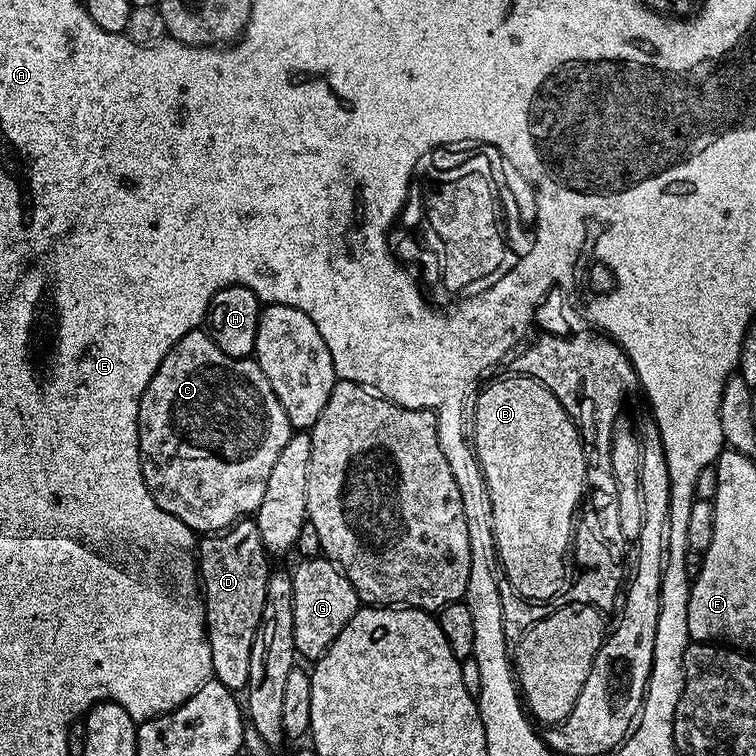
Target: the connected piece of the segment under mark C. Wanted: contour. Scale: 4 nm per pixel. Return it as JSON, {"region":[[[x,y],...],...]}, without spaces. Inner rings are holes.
{"region":[[[197,330],[186,334],[162,358],[154,378],[150,378],[150,386],[142,394],[142,402],[138,410],[138,442],[140,443],[140,465],[146,486],[166,514],[174,514],[178,522],[182,522],[186,527],[192,529],[196,534],[215,534],[223,532],[225,528],[235,524],[241,518],[251,517],[262,506],[262,494],[266,494],[266,482],[270,482],[270,470],[274,470],[274,462],[278,462],[278,454],[282,454],[282,449],[286,447],[286,442],[290,442],[293,434],[293,426],[286,418],[286,410],[278,402],[270,382],[266,382],[266,374],[257,366],[255,359],[245,358],[235,360],[230,354],[222,354],[218,346],[213,342],[207,331]]]}

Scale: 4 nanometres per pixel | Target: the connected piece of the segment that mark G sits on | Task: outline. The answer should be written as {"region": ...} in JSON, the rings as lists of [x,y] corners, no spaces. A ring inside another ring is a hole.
{"region":[[[304,558],[294,568],[294,646],[301,657],[315,662],[342,634],[346,622],[354,618],[362,601],[344,573],[327,558]]]}

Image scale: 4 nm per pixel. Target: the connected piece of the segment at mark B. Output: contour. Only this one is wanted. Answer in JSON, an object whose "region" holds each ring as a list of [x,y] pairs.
{"region":[[[512,374],[509,377],[488,385],[479,394],[474,408],[474,422],[471,421],[470,424],[470,443],[486,482],[489,498],[488,510],[492,518],[492,543],[495,555],[498,557],[499,567],[500,564],[504,567],[505,577],[503,576],[503,579],[506,581],[507,587],[514,589],[524,600],[552,602],[564,584],[564,575],[568,572],[568,564],[570,568],[570,549],[574,544],[574,525],[578,519],[578,509],[581,507],[582,497],[586,492],[588,463],[584,457],[584,443],[580,441],[580,435],[574,426],[574,422],[566,414],[565,408],[558,402],[558,398],[550,392],[549,388],[540,380],[531,379],[529,376]]]}

